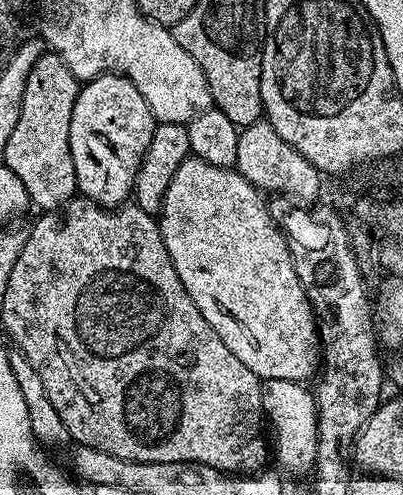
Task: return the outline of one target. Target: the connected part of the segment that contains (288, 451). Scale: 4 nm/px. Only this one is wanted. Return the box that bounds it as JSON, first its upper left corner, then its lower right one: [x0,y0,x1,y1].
[260,380,315,474]

